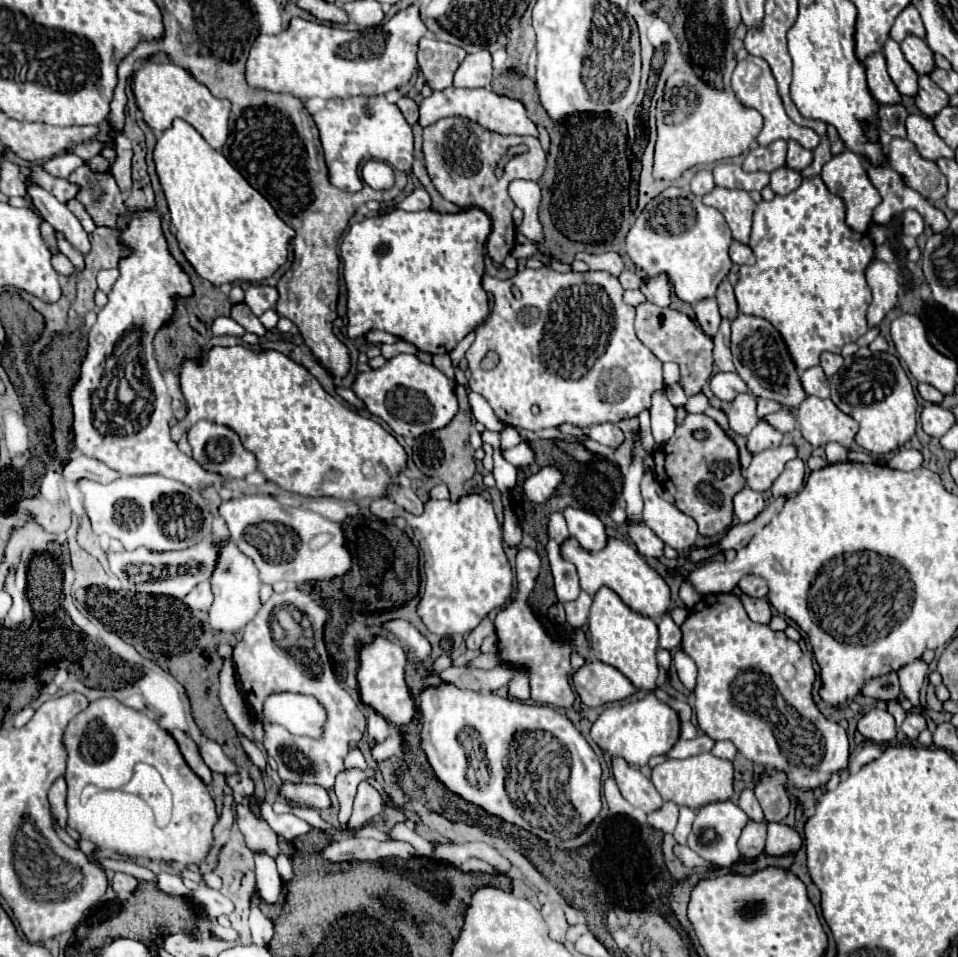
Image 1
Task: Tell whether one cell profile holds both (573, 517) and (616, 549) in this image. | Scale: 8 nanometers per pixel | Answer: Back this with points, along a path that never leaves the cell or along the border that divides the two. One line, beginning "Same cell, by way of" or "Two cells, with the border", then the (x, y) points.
Two cells, with the border (570, 537), (577, 540), (577, 542), (585, 550), (595, 553), (599, 550), (603, 550), (603, 548), (607, 545), (608, 539), (612, 535)

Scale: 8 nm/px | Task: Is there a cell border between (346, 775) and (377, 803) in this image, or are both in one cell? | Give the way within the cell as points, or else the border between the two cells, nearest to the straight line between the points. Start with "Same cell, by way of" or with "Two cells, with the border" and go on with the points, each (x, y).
Two cells, with the border (348, 827), (349, 820), (351, 819), (351, 814), (353, 814), (353, 804), (355, 796), (358, 792), (358, 785), (362, 781), (366, 781)

